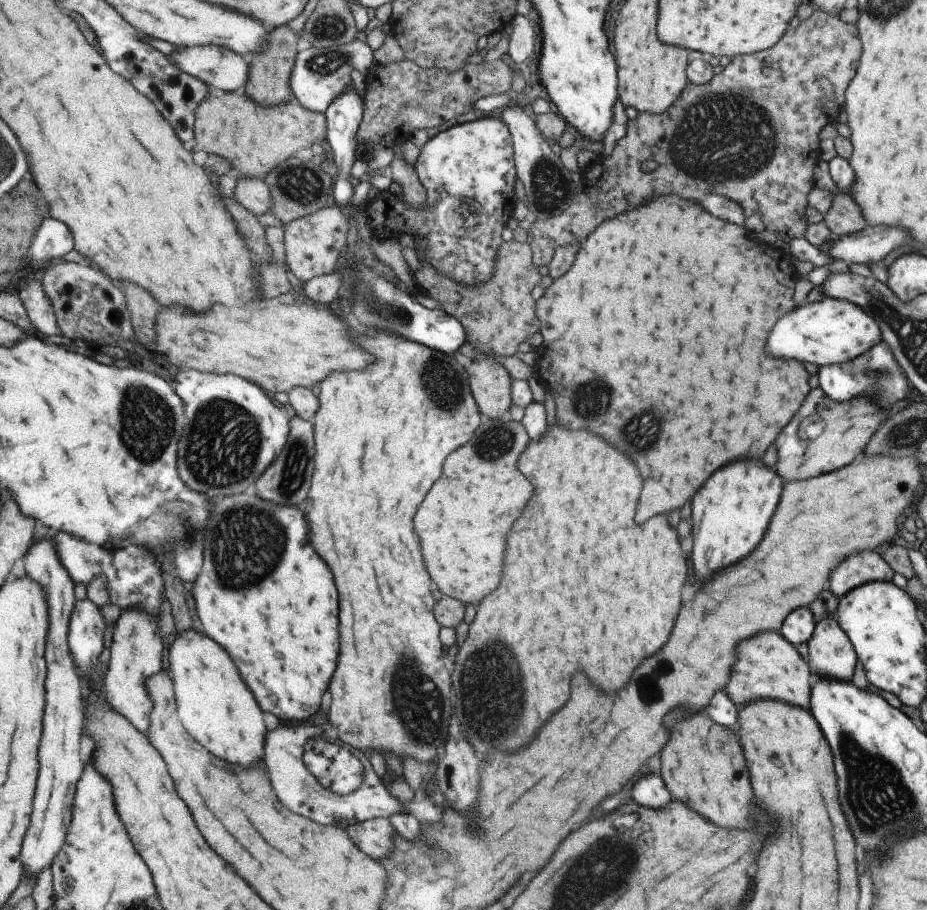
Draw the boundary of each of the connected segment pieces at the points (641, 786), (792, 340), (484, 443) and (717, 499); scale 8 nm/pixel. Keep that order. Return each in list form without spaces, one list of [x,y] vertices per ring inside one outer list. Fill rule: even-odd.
[[[655,772],[641,774],[639,780],[633,782],[633,786],[631,786],[631,798],[637,804],[645,804],[647,808],[663,808],[671,800],[663,780]]]
[[[826,297],[785,314],[769,332],[765,350],[771,356],[783,360],[795,358],[799,362],[811,362],[818,368],[823,365],[844,363],[870,349],[880,341],[882,334],[878,322],[859,305],[845,299]]]
[[[508,412],[496,419],[481,415],[479,426],[462,447],[451,452],[451,456],[447,456],[447,460],[443,462],[441,476],[429,488],[423,502],[419,504],[413,516],[413,530],[419,536],[423,566],[427,574],[431,574],[433,584],[439,588],[443,596],[453,596],[464,605],[475,604],[487,592],[491,592],[491,588],[495,588],[501,572],[505,534],[531,496],[531,484],[515,468],[517,457],[527,443],[523,424],[511,419]]]
[[[741,458],[717,468],[691,500],[691,562],[701,578],[743,558],[761,540],[784,480],[759,458]]]

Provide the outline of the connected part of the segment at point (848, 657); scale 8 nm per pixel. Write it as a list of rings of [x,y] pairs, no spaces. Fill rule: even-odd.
[[[821,617],[806,642],[810,672],[817,677],[849,680],[857,657],[847,635],[831,617]]]

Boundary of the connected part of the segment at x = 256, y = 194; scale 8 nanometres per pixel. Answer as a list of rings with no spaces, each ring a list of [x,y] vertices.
[[[237,177],[234,198],[251,214],[259,216],[271,210],[272,203],[267,185],[262,178]]]

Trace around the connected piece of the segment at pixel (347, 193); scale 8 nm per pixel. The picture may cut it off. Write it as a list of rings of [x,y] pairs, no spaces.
[[[349,85],[340,95],[335,96],[329,103],[327,110],[324,112],[324,138],[328,142],[333,160],[331,160],[334,168],[330,173],[333,178],[331,203],[335,203],[339,208],[348,211],[350,206],[350,198],[353,193],[351,182],[349,182],[351,165],[356,160],[354,150],[356,146],[356,130],[362,119],[364,111],[364,100],[359,97],[359,92]]]

